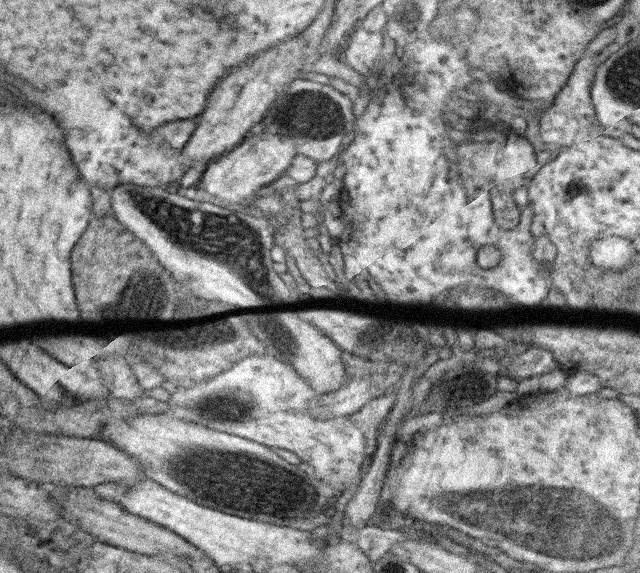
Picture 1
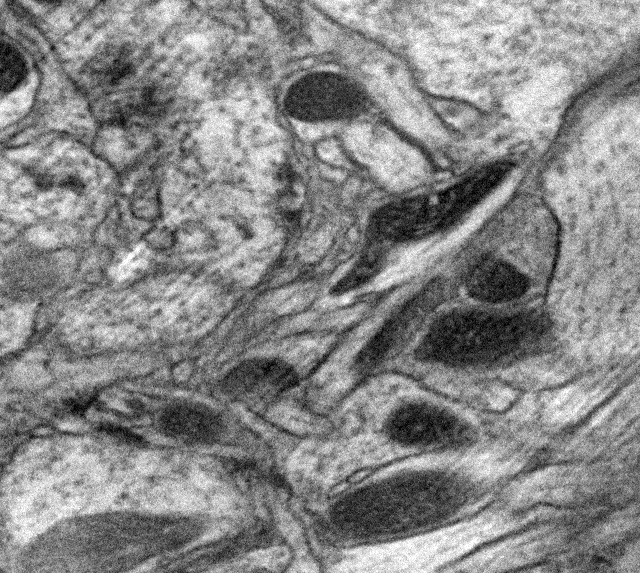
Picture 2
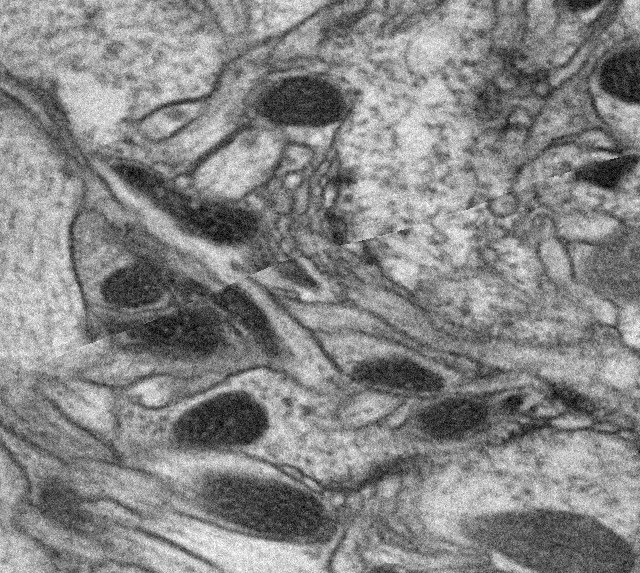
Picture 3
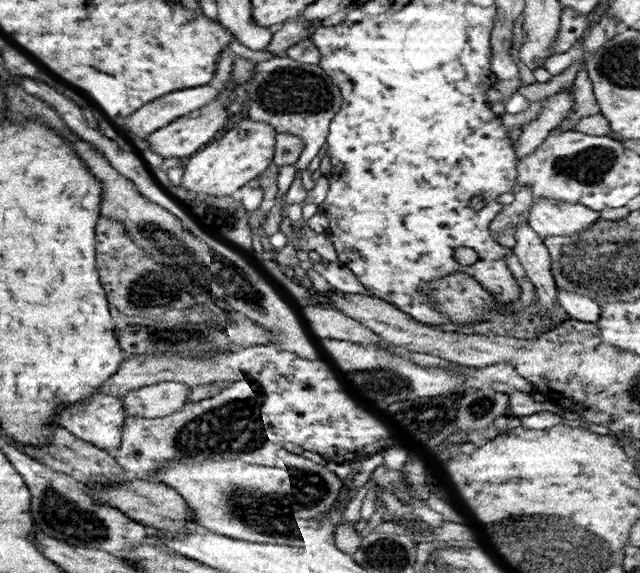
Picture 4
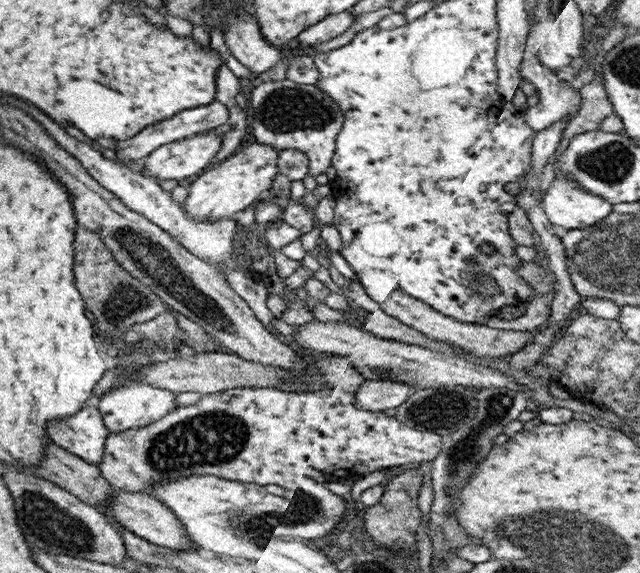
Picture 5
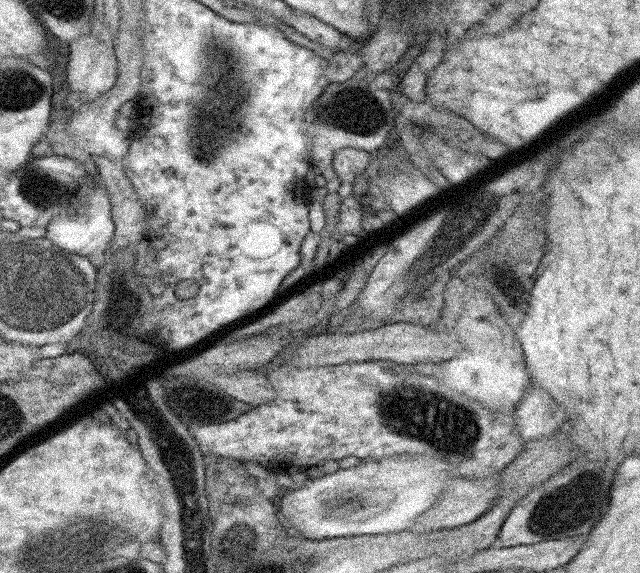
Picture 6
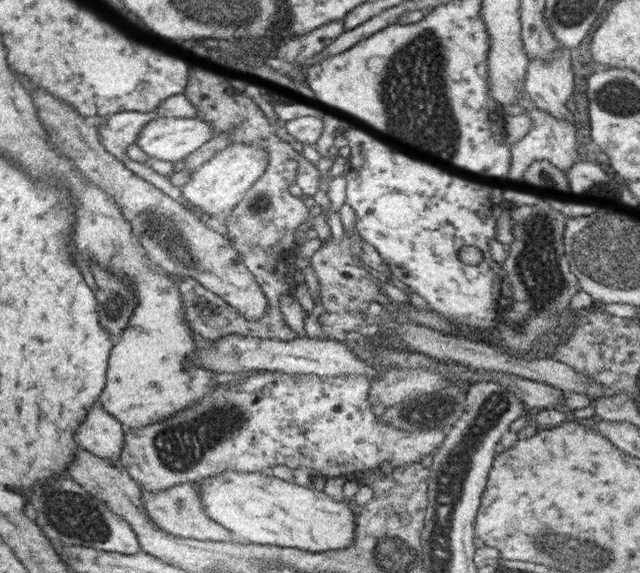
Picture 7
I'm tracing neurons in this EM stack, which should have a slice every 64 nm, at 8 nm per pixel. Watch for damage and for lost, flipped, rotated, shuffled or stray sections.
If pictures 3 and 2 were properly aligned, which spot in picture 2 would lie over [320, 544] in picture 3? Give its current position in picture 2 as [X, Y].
[329, 548]

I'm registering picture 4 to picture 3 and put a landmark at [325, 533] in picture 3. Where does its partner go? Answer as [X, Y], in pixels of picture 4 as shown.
[328, 506]

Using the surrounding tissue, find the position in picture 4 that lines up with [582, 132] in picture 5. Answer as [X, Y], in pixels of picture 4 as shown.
[564, 135]

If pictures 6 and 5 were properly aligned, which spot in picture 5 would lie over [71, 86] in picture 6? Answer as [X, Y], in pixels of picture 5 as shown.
[581, 64]

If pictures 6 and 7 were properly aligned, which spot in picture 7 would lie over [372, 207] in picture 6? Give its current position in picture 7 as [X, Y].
[286, 171]

